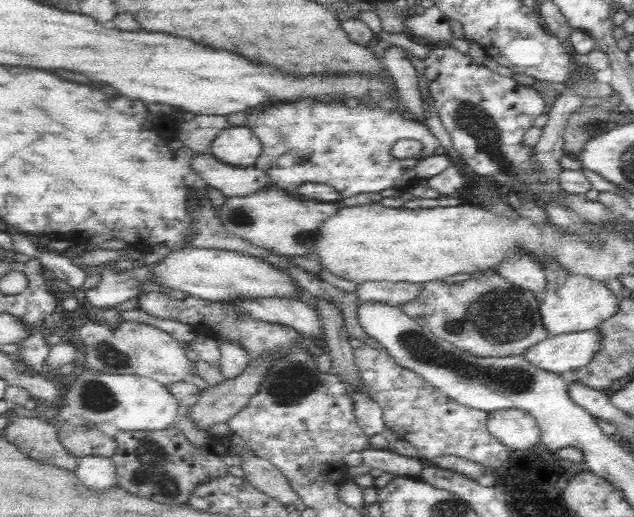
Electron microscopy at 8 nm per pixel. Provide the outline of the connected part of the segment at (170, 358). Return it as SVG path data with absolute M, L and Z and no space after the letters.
M125 321L116 327L88 322L77 330L82 341L78 350L84 352L84 365L91 370L107 374L135 375L153 379L165 386L182 381L186 375L195 375L195 369L192 370L183 344L157 327L137 321Z

